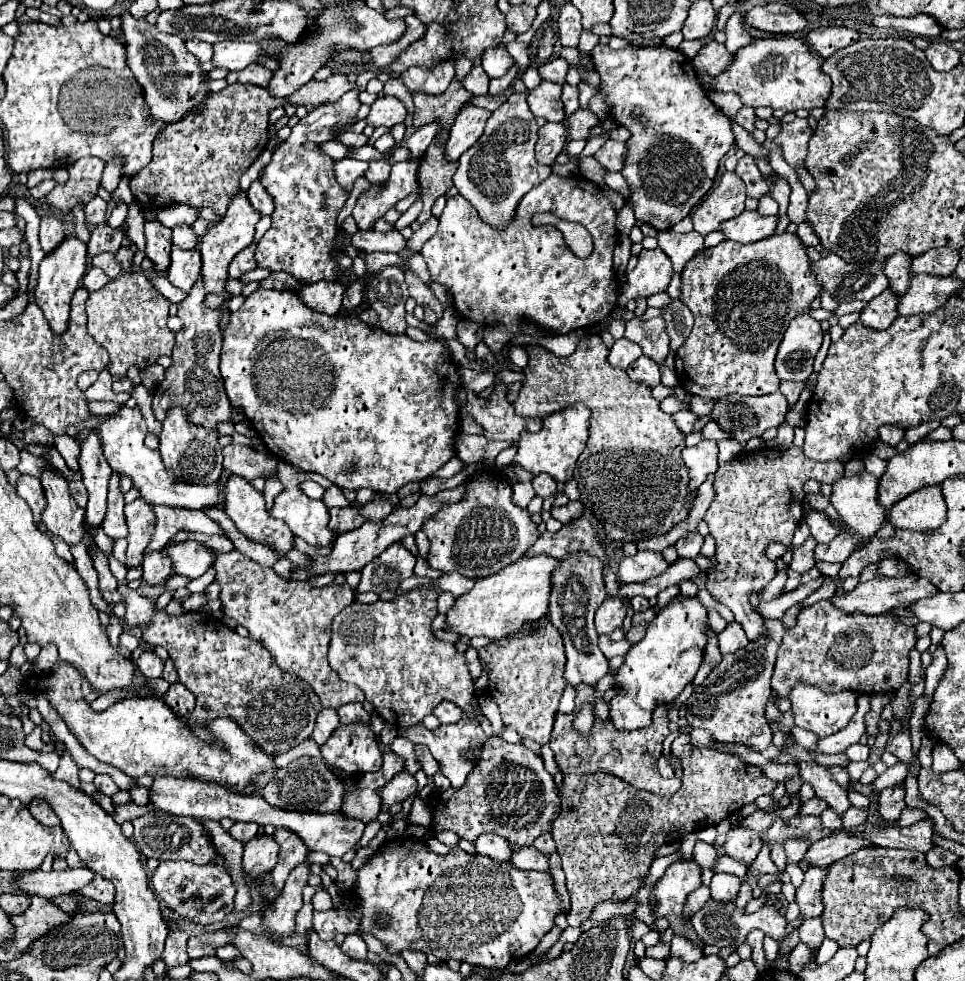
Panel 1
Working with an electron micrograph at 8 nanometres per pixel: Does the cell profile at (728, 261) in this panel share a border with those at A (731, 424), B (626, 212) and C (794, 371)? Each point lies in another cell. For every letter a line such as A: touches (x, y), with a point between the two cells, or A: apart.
A: touches (746, 395)
B: apart
C: touches (779, 345)

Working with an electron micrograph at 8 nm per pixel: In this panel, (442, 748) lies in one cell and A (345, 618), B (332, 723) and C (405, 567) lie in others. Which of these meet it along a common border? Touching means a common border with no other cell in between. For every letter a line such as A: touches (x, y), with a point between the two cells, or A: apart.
A: touches (409, 726)
B: apart
C: apart

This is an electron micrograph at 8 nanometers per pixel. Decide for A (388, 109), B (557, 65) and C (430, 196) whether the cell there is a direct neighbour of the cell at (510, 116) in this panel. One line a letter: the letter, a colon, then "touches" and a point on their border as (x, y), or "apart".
A: apart
B: apart
C: touches (454, 173)

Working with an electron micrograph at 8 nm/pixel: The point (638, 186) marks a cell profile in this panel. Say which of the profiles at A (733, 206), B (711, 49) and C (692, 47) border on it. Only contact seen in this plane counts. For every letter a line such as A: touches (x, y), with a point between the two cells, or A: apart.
A: touches (702, 199)
B: touches (693, 65)
C: touches (684, 53)

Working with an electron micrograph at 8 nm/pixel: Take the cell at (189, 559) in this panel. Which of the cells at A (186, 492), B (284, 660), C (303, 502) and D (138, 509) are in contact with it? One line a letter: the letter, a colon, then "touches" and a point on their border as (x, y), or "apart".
A: apart
B: touches (212, 557)
C: apart
D: apart

